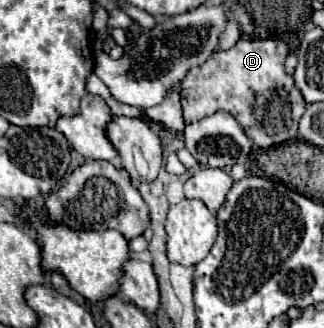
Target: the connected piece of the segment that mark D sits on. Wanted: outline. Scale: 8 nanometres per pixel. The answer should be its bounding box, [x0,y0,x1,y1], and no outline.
[180,38,306,148]

